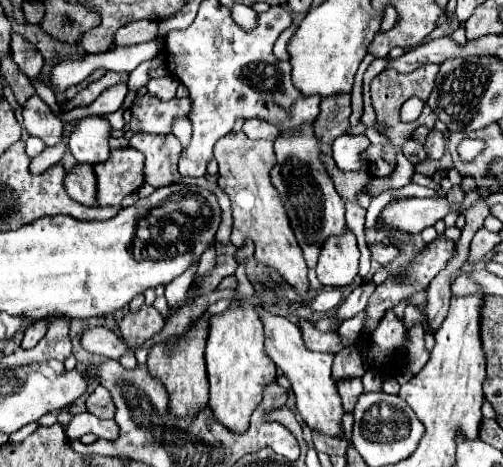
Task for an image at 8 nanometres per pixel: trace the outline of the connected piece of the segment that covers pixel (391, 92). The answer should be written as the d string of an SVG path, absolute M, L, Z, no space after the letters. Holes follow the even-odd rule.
M425 65L425 67L419 67L419 69L413 71L413 73L407 73L407 75L387 69L387 71L379 73L379 75L371 81L371 99L373 99L375 113L377 113L377 121L379 121L381 125L385 125L385 131L381 131L381 133L389 137L389 145L383 147L383 149L385 149L385 159L387 159L389 163L397 163L397 151L403 149L403 143L411 137L411 133L413 133L415 127L427 125L429 129L433 129L437 117L435 117L433 111L427 107L427 97L429 97L429 93L431 93L433 85L435 85L437 73L439 73L439 65ZM415 95L425 103L425 107L423 107L423 111L421 111L421 115L419 115L417 121L413 121L413 123L403 123L401 117L399 117L401 105L403 105L409 97L415 97Z

